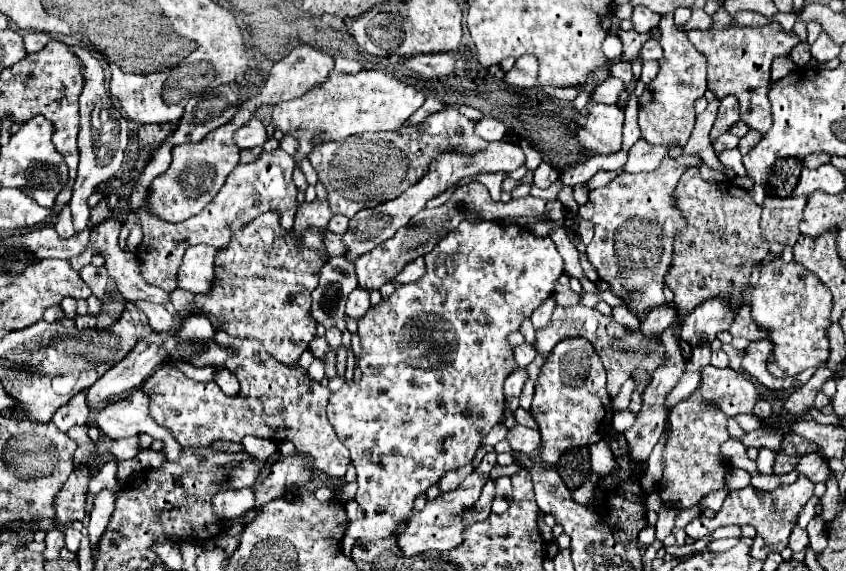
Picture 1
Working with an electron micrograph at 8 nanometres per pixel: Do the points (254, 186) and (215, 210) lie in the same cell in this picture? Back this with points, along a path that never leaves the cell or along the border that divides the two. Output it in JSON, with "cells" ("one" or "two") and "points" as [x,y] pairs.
{"cells":"one","points":[[226,214]]}

